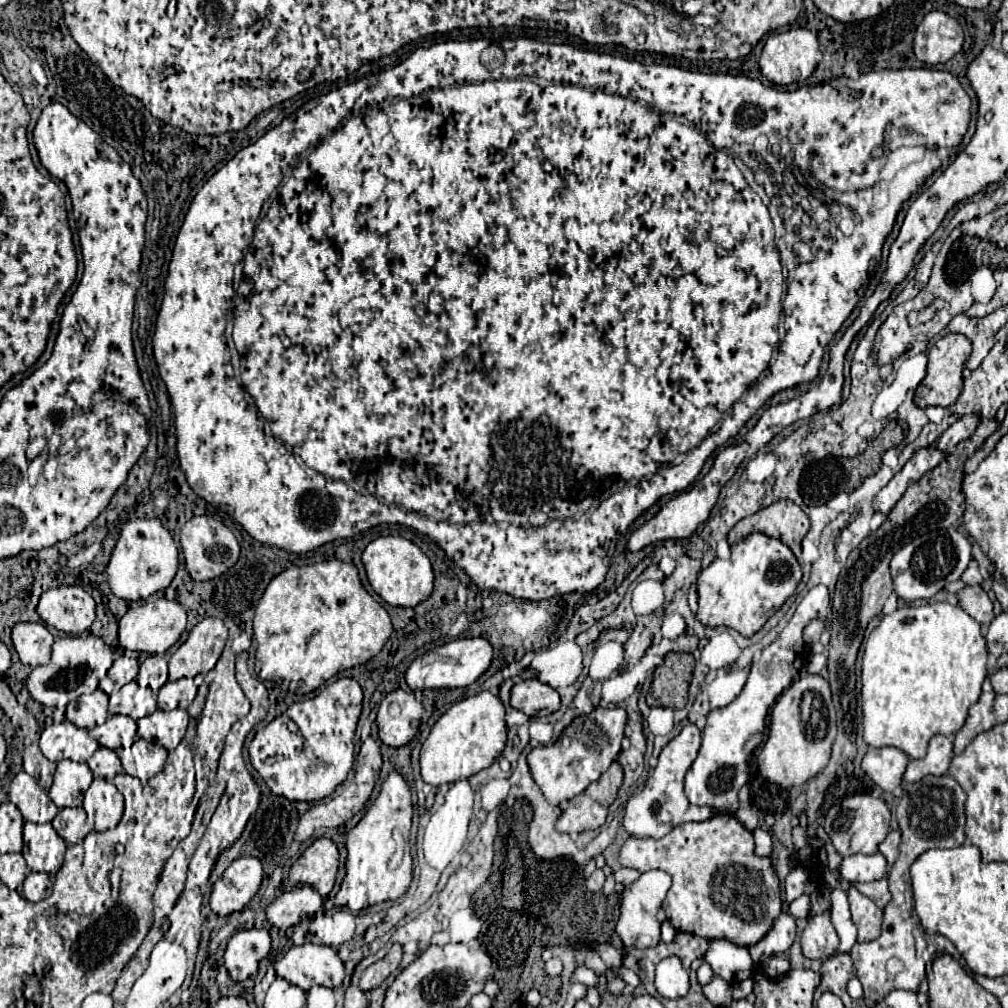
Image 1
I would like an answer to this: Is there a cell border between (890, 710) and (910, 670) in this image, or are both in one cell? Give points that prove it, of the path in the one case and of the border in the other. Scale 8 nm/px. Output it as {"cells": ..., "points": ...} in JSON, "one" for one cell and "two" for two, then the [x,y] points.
{"cells":"one","points":[[894,697]]}

